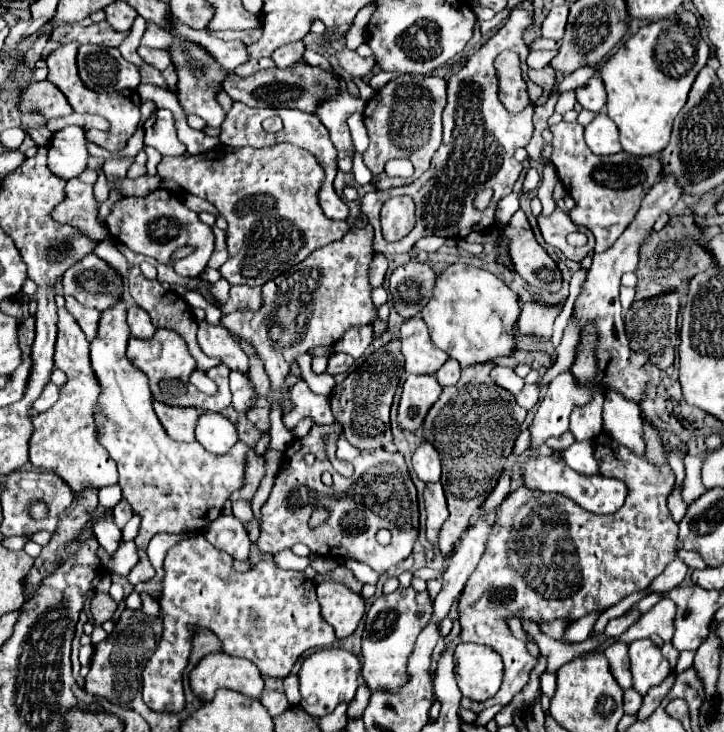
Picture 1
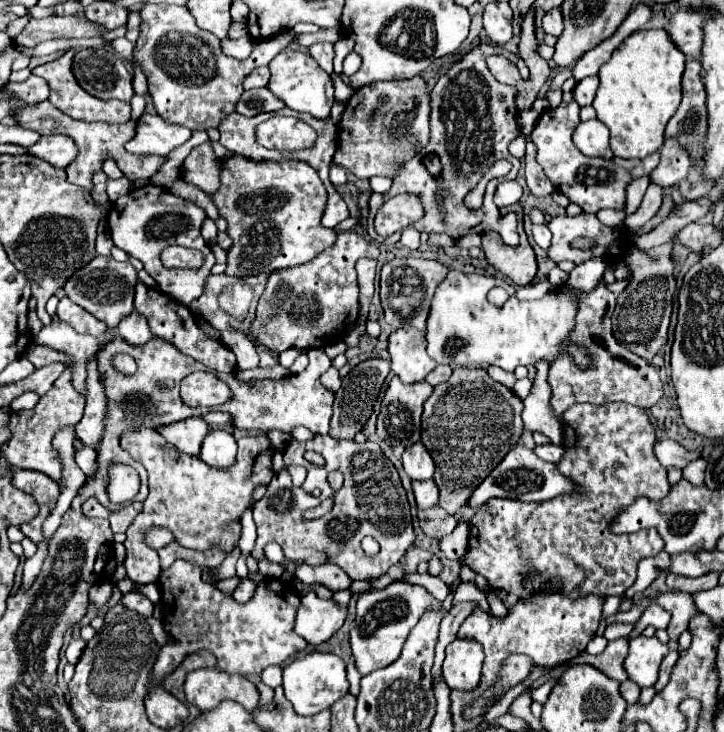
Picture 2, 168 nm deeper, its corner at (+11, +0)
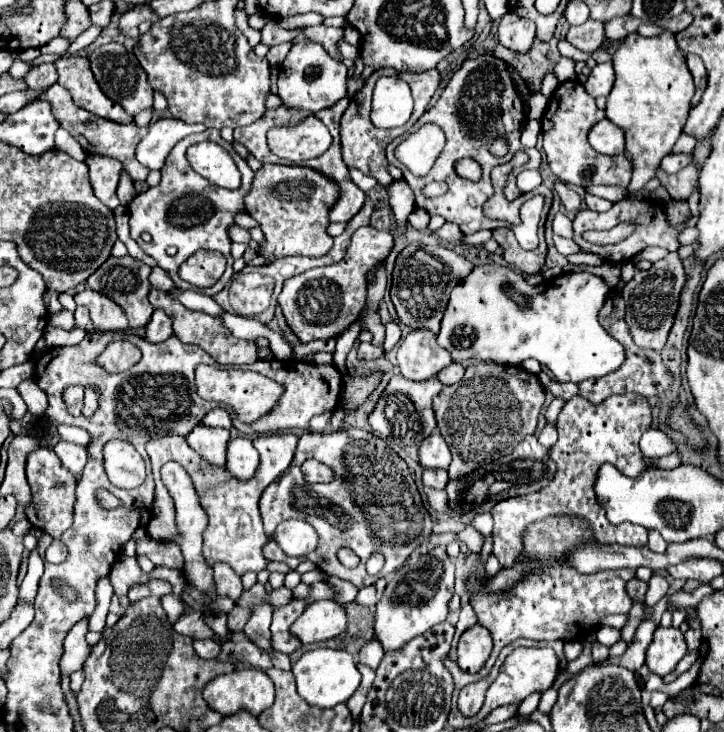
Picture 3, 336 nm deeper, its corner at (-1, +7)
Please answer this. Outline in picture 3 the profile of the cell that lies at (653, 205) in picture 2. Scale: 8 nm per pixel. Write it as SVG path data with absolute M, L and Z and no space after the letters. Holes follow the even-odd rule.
M666 154L664 160L660 162L660 168L668 174L674 174L674 172L682 170L686 164L690 164L692 158L694 158L692 154Z

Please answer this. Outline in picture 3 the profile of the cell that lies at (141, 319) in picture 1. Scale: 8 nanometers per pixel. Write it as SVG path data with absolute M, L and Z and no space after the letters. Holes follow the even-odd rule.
M154 310L150 322L146 324L146 340L150 342L162 342L166 338L170 338L174 334L172 330L172 320L162 312L162 310Z

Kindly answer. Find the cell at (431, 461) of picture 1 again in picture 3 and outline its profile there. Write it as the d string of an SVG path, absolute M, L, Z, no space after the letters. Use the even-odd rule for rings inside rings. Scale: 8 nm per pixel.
M438 430L420 444L418 454L424 468L448 468L450 464L450 448Z

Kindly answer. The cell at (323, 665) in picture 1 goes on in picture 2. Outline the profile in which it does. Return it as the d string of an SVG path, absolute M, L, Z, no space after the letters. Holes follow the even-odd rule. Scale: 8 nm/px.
M310 653L304 655L290 665L284 667L284 683L282 683L288 701L294 705L296 713L300 715L316 715L324 709L330 709L338 699L348 693L348 679L344 661L332 653Z

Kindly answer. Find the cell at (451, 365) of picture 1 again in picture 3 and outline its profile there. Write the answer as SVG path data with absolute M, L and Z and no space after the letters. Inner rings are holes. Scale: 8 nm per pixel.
M456 362L438 372L438 380L440 380L444 386L450 386L450 384L460 382L462 376L464 376L464 368L462 368L460 364L456 364Z

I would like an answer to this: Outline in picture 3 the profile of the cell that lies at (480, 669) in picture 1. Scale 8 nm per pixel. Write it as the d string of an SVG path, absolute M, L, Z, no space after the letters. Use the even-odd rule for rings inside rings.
M474 624L458 640L456 662L464 672L476 674L484 666L484 662L488 660L490 652L492 652L490 632L482 624Z

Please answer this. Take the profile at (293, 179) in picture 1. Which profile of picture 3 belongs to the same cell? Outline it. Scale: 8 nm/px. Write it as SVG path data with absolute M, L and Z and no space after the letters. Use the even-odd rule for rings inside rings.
M264 164L256 176L250 194L246 196L246 212L260 224L266 244L258 254L268 258L284 256L326 256L332 248L332 238L326 234L328 210L338 200L338 188L332 180L312 168Z

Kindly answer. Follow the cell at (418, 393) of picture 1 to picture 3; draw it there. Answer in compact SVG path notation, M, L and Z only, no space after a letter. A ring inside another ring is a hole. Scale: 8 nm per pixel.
M396 374L396 376L392 376L392 380L384 388L380 400L376 402L374 410L368 416L372 434L382 438L400 458L406 460L418 490L422 490L422 478L420 478L422 466L418 464L418 446L436 428L436 418L432 412L432 398L436 394L440 394L440 390L442 390L442 384L436 376L430 380L424 380L424 382L414 382L414 380L406 380L404 376Z

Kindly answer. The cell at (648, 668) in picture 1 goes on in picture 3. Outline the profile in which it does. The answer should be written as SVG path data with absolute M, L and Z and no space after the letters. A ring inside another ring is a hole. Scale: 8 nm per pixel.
M658 628L646 654L646 666L658 676L670 674L686 654L686 640L680 628Z

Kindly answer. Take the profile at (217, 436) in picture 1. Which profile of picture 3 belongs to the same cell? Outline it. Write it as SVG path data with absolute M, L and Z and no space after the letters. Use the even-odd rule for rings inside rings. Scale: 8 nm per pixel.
M242 436L228 442L228 462L226 470L238 480L250 480L256 474L260 456L252 446L252 440Z

